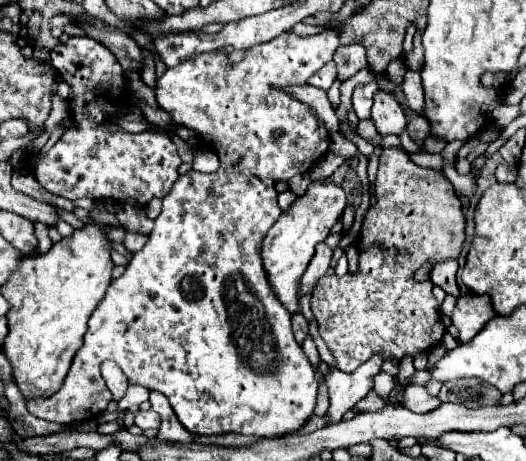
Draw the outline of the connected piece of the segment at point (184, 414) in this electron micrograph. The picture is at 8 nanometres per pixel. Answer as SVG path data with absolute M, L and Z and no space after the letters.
M285 31L279 37L275 37L267 43L259 43L259 45L251 47L241 63L231 65L229 55L219 51L219 49L217 51L205 51L205 53L199 53L195 59L187 59L181 65L177 65L173 69L167 69L157 79L155 93L157 93L157 103L161 105L161 109L165 109L175 123L199 133L201 139L207 145L211 145L213 151L219 155L221 165L215 173L187 171L187 173L179 175L179 179L171 187L171 193L167 193L167 197L163 197L163 209L161 209L161 215L155 219L155 227L149 233L147 245L133 255L133 259L127 265L127 271L119 279L113 279L113 283L107 289L105 299L99 303L99 307L91 315L89 329L87 329L87 343L73 357L73 363L71 363L71 369L69 369L69 375L67 375L63 387L51 397L27 399L27 409L29 409L31 415L43 417L45 421L53 421L53 423L59 423L59 425L89 421L89 419L95 419L97 415L101 415L107 409L107 405L111 403L113 397L111 397L109 387L101 379L99 367L105 359L111 359L121 367L121 371L125 373L125 377L129 379L131 385L141 385L149 391L163 393L169 399L169 403L171 403L173 411L177 413L179 421L185 425L185 429L191 431L191 433L197 433L197 435L243 433L243 435L277 437L277 435L287 435L287 433L297 431L311 417L315 401L317 401L317 381L315 381L315 375L313 375L313 367L311 367L309 359L305 357L301 345L293 337L291 313L287 313L285 305L275 297L275 291L269 283L267 271L263 269L261 245L263 245L263 239L265 239L267 231L273 227L273 223L281 215L281 209L277 205L277 195L275 195L275 183L281 181L281 179L291 179L293 175L299 175L299 173L307 173L313 167L313 163L319 161L329 151L329 129L325 127L325 121L317 115L317 111L309 103L291 97L289 93L283 91L283 87L307 85L307 79L313 77L317 73L317 69L321 69L327 61L333 59L333 53L335 53L337 47L339 47L339 39L333 31L323 31L319 35L309 35L309 37L299 37L293 31Z

